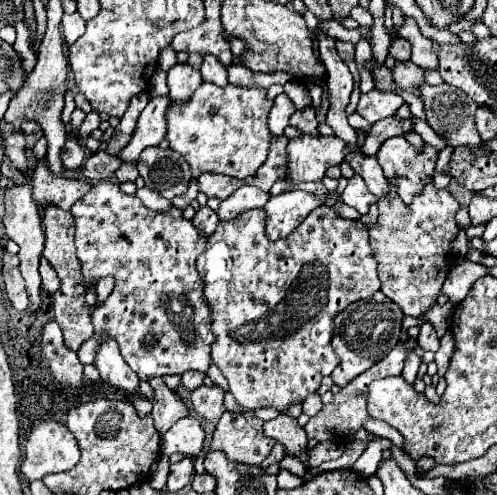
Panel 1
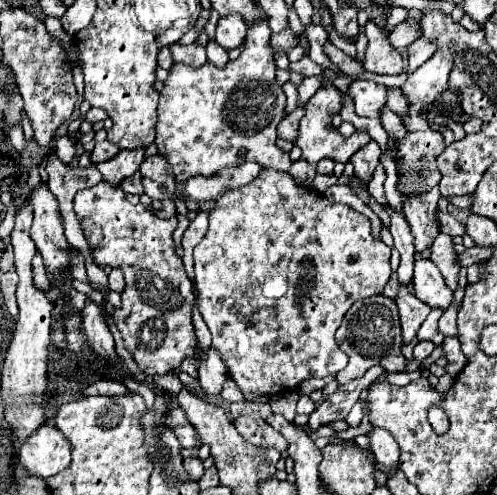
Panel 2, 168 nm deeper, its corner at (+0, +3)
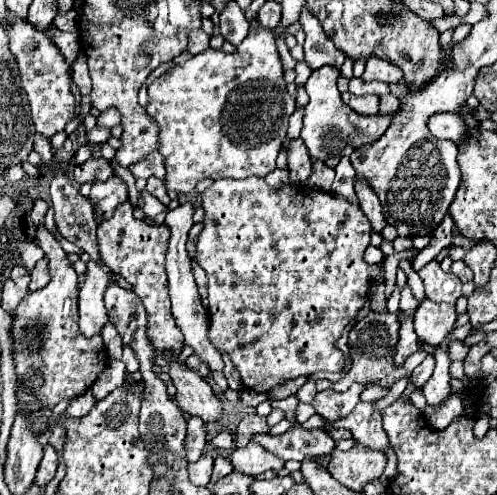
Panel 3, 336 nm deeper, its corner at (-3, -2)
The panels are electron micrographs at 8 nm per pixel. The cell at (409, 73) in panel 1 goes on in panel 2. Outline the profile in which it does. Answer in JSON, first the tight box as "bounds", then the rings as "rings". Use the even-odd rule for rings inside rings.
{"bounds":[364,21,404,75],"rings":[[[374,21],[366,23],[366,37],[368,37],[368,49],[366,49],[366,61],[364,67],[370,73],[386,73],[386,75],[398,75],[404,69],[402,55],[392,49],[386,41],[386,33],[380,31],[380,27]]]}

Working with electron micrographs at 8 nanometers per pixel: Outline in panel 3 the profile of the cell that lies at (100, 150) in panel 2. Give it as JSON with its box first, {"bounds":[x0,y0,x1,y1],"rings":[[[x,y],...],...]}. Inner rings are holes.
{"bounds":[73,158,113,184],"rings":[[[105,158],[99,160],[87,160],[81,166],[75,166],[73,170],[73,182],[75,184],[85,184],[85,182],[105,182],[109,176],[113,176],[113,168]]]}

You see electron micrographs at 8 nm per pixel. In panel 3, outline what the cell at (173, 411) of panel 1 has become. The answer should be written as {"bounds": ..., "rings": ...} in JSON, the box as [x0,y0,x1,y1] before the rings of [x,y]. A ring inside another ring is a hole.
{"bounds":[185,418,205,462],"rings":[[[189,418],[189,428],[187,428],[187,438],[185,438],[185,452],[187,452],[187,462],[195,462],[205,448],[205,422],[201,418]]]}

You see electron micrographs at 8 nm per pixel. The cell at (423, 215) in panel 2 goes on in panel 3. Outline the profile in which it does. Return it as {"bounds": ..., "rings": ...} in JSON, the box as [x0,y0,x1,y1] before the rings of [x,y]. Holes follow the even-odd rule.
{"bounds":[419,260,461,306],"rings":[[[431,260],[421,272],[419,272],[423,284],[425,284],[425,294],[433,302],[445,302],[455,306],[457,298],[461,296],[461,282],[455,278],[455,274],[447,274],[441,270],[441,266]]]}

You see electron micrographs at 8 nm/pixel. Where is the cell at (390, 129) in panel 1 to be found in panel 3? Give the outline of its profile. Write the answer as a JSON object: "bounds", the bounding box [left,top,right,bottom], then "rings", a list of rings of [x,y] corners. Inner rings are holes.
{"bounds":[355,182,387,232],"rings":[[[357,182],[355,192],[357,192],[359,206],[361,206],[363,214],[371,222],[371,230],[381,232],[387,222],[383,222],[383,212],[381,212],[381,206],[379,206],[379,198],[375,198],[375,194],[371,194],[371,190],[367,190],[367,186],[363,186],[363,182]]]}

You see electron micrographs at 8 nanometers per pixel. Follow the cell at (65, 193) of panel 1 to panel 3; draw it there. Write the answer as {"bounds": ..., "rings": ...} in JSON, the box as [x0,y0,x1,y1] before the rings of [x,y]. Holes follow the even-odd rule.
{"bounds":[11,226,107,408],"rings":[[[45,226],[37,228],[37,244],[49,258],[51,282],[37,292],[29,292],[15,308],[11,324],[11,352],[17,380],[25,384],[31,376],[41,374],[43,384],[35,390],[35,398],[41,402],[41,408],[53,408],[57,402],[75,398],[91,388],[91,384],[107,364],[107,350],[99,334],[87,338],[79,332],[77,274],[71,268],[63,248]]]}

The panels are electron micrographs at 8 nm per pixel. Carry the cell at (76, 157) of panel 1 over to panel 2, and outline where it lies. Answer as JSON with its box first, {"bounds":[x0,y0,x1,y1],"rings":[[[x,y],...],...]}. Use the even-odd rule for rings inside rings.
{"bounds":[56,137,76,165],"rings":[[[60,137],[60,139],[56,141],[56,157],[58,157],[62,163],[68,165],[68,163],[74,159],[74,155],[76,155],[76,149],[74,149],[72,139],[70,139],[70,137]]]}

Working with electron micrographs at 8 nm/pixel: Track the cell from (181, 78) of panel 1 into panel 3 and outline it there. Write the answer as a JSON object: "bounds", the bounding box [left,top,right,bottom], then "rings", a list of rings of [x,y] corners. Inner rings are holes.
{"bounds":[187,30,207,54],"rings":[[[191,30],[187,34],[189,38],[189,52],[191,54],[199,54],[203,50],[207,50],[207,34],[203,30]]]}

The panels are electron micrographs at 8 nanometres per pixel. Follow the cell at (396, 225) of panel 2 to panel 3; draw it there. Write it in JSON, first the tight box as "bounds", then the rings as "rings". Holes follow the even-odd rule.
{"bounds":[401,284,419,314],"rings":[[[405,284],[403,292],[401,292],[401,312],[405,312],[405,314],[413,314],[415,308],[417,308],[417,304],[419,304],[419,302],[413,298],[409,286]]]}

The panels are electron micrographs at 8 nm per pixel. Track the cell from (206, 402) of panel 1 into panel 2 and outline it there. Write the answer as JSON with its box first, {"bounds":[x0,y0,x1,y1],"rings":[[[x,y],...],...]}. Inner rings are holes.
{"bounds":[196,349,226,397],"rings":[[[196,349],[196,357],[200,359],[200,369],[198,369],[200,387],[204,389],[206,395],[218,397],[226,381],[226,369],[224,363],[220,361],[220,355],[214,349],[210,349],[206,357],[200,357],[200,351]]]}

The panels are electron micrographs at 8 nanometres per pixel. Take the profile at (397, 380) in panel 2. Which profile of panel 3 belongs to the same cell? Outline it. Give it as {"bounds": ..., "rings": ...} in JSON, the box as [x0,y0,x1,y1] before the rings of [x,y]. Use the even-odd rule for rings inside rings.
{"bounds":[361,386,389,402],"rings":[[[365,386],[365,390],[361,392],[361,400],[367,400],[367,402],[371,402],[371,400],[379,400],[379,398],[383,398],[385,394],[387,394],[389,390],[387,388],[379,388],[379,386]]]}

